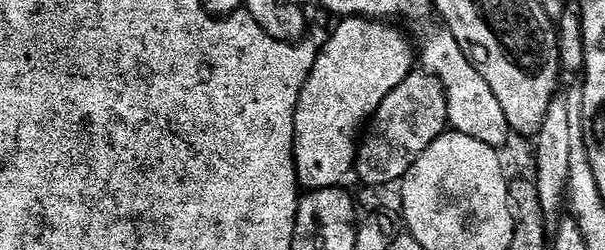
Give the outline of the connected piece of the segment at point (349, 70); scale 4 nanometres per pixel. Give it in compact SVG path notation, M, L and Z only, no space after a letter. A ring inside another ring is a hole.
M343 18L330 34L326 43L321 43L318 59L306 77L304 88L298 97L294 113L294 167L298 173L299 187L307 191L320 188L341 187L346 177L351 177L354 156L358 153L360 131L364 123L380 108L384 96L396 88L416 66L416 52L408 46L401 32L389 21L373 18Z

